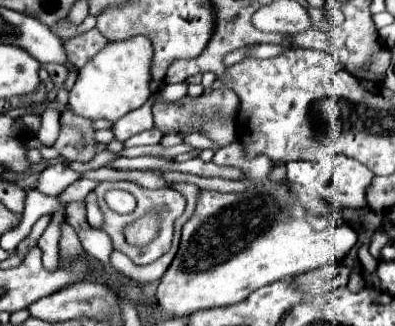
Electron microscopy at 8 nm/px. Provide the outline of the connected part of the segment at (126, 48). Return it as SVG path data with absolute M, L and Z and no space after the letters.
M136 36L124 42L112 42L102 52L98 52L82 70L78 70L78 80L70 90L70 110L84 118L104 118L116 122L130 110L140 108L152 96L150 92L150 58L152 46L144 36Z

